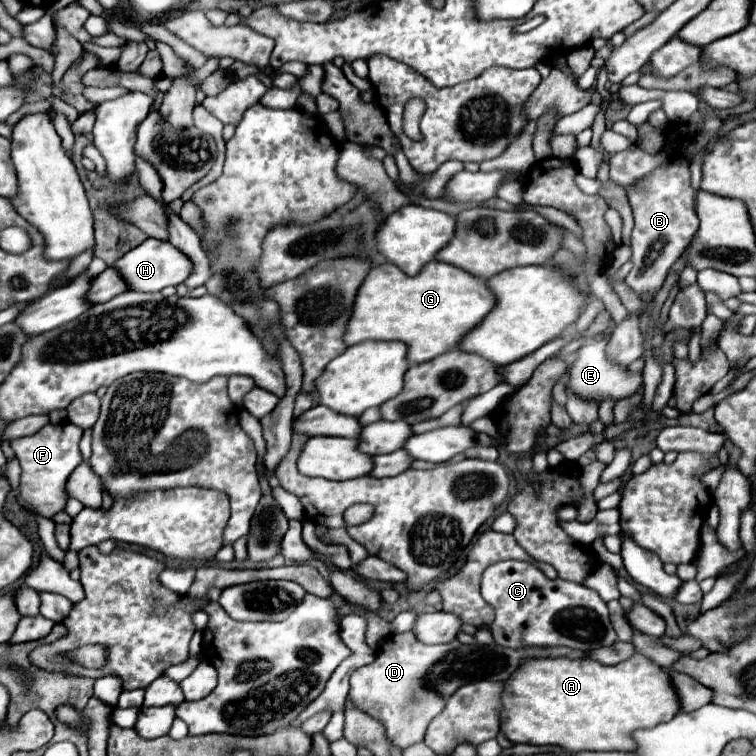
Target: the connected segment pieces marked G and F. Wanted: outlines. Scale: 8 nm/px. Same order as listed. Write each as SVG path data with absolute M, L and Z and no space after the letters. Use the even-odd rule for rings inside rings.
M433 260L425 264L417 276L407 276L393 264L379 264L367 272L363 284L357 290L351 318L343 334L343 342L347 346L353 346L363 340L399 340L407 344L407 360L411 364L419 364L447 350L453 350L459 344L459 340L473 326L477 326L487 316L487 310L491 310L493 306L495 306L495 298L487 288L487 280L471 276L457 266Z
M71 422L63 424L47 424L37 434L17 438L11 442L11 448L21 462L21 484L19 484L19 496L21 500L33 508L35 514L53 518L55 514L65 510L65 504L69 500L67 494L67 480L75 466L81 464L81 452L79 452L79 440L83 430Z

